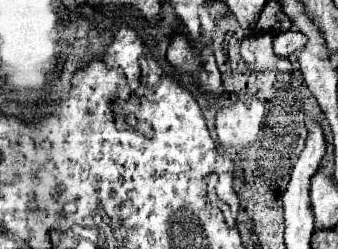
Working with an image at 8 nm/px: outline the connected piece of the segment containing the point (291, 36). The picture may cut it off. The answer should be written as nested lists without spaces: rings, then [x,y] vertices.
[[[286,30],[274,36],[274,52],[278,56],[290,56],[294,52],[300,52],[306,44],[306,36],[296,30]]]

